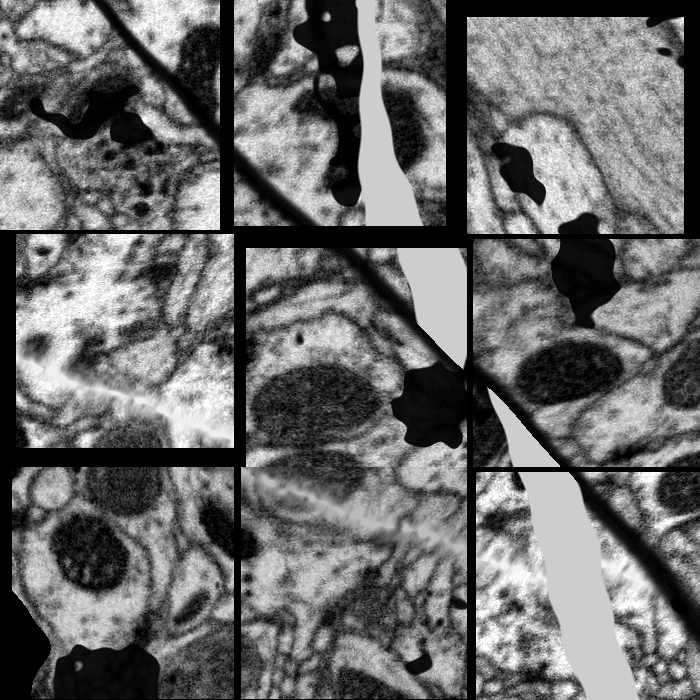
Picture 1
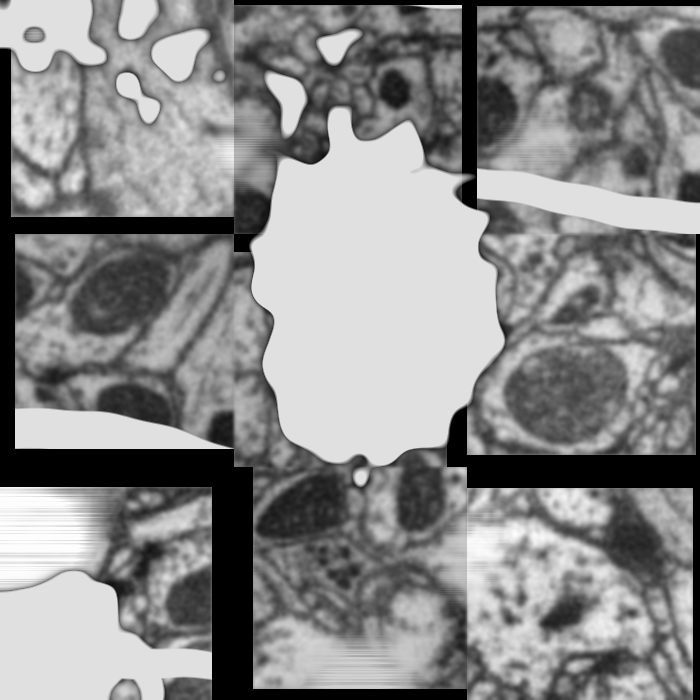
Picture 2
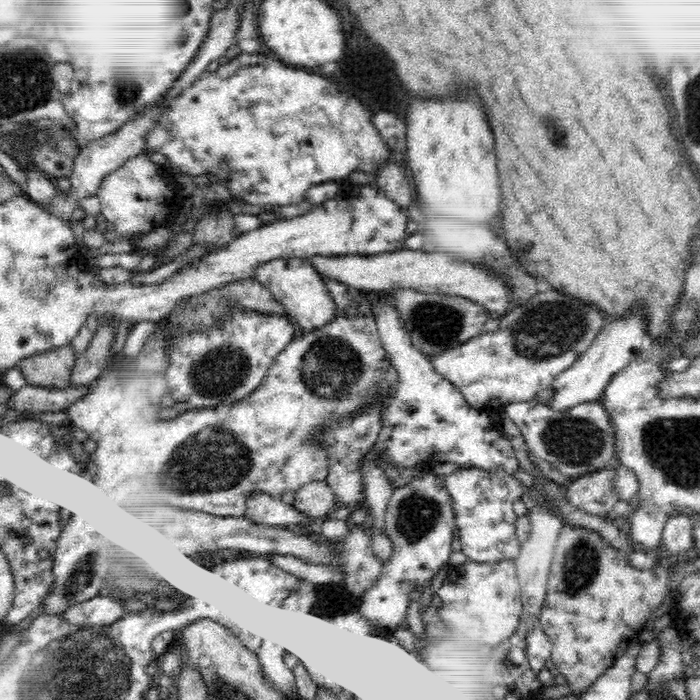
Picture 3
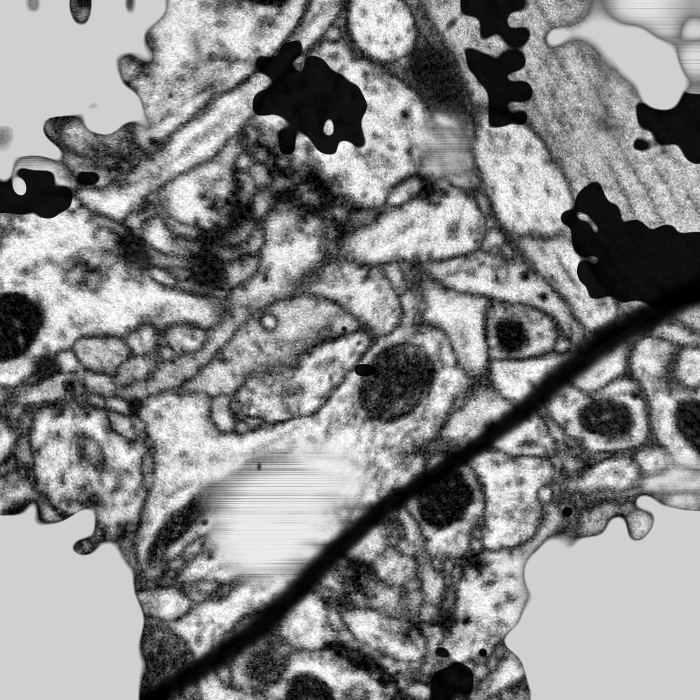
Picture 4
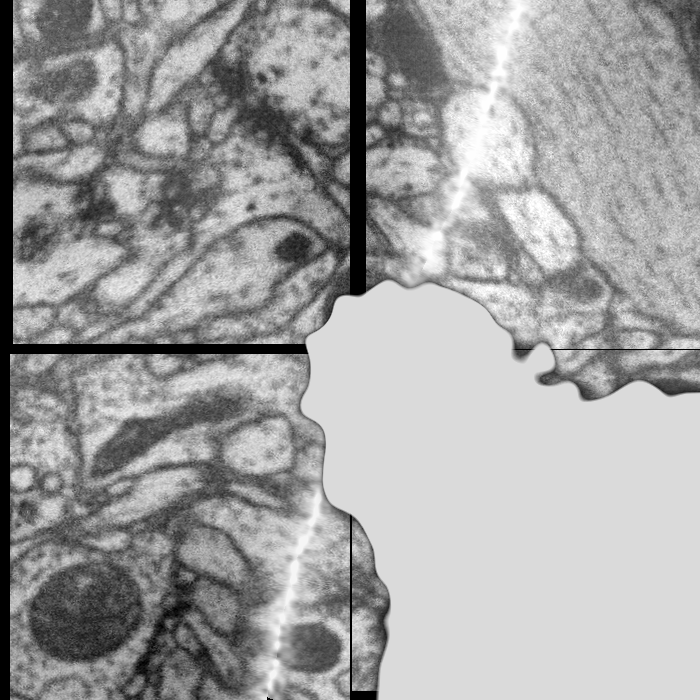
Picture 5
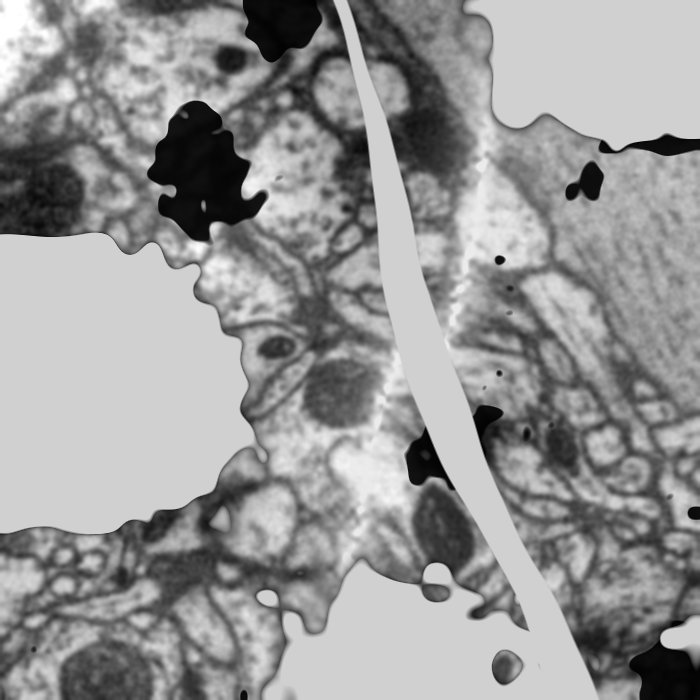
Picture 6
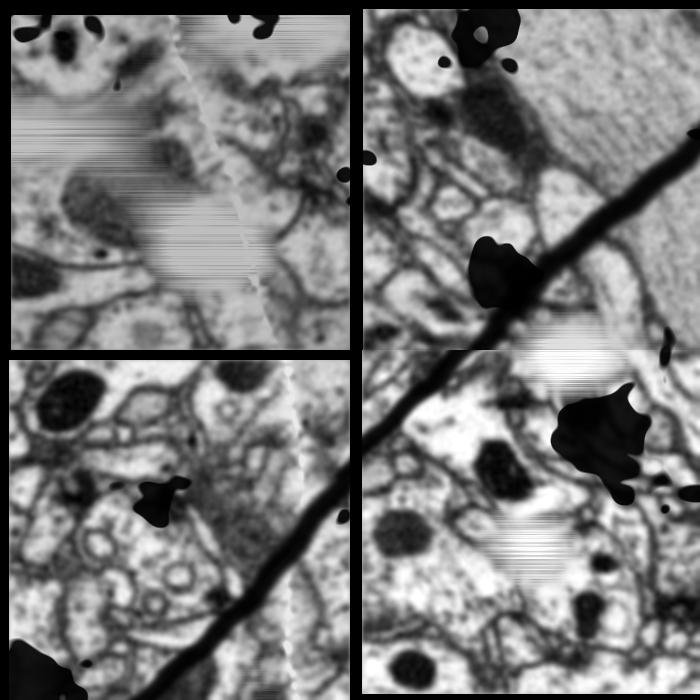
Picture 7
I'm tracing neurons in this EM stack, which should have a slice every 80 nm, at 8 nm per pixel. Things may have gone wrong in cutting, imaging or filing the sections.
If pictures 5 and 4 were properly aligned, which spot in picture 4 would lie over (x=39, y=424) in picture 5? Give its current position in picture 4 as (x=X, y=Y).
(x=116, y=470)

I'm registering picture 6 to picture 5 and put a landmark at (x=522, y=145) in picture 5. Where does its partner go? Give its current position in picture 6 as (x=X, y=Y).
(x=540, y=217)

